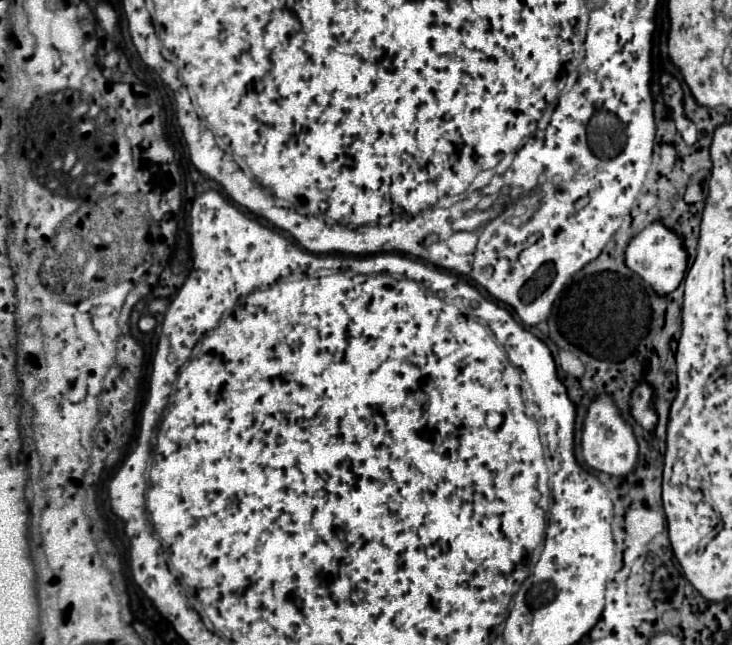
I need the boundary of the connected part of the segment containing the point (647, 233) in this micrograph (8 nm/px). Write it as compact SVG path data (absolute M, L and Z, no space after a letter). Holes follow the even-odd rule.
M653 222L641 234L637 234L629 242L625 254L627 254L627 260L625 260L627 266L633 272L637 272L645 282L649 282L651 288L659 296L665 296L665 294L673 292L681 284L681 280L685 276L685 270L687 270L687 252L683 250L683 240L659 222ZM655 246L659 246L659 248L655 248ZM655 252L659 252L659 256L655 256Z

